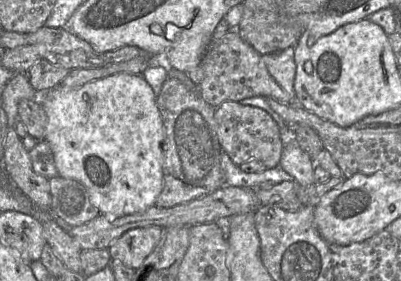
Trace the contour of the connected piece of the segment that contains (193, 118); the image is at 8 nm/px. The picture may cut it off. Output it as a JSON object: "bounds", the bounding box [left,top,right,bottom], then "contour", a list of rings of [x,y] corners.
{"bounds":[155,77,227,208],"contour":[[[168,77],[161,91],[156,97],[157,106],[161,113],[164,125],[163,143],[163,188],[155,205],[170,208],[175,205],[191,201],[215,192],[221,187],[227,187],[226,177],[221,166],[221,154],[223,151],[217,132],[215,119],[216,107],[213,107],[202,97],[198,89],[189,89],[178,79]]]}

